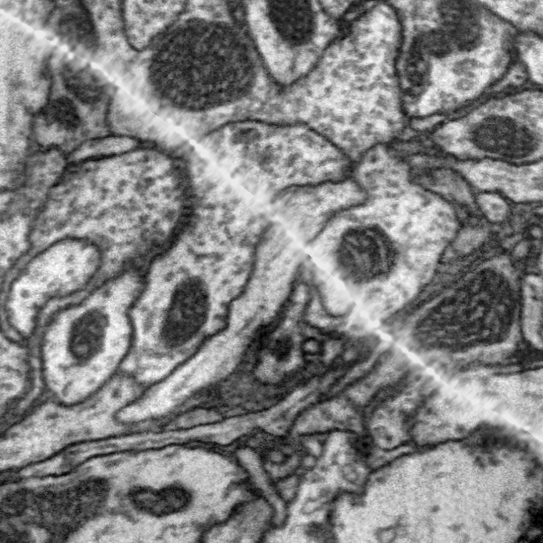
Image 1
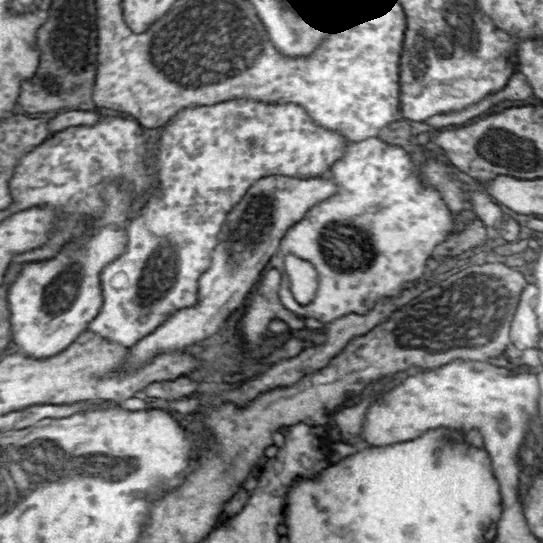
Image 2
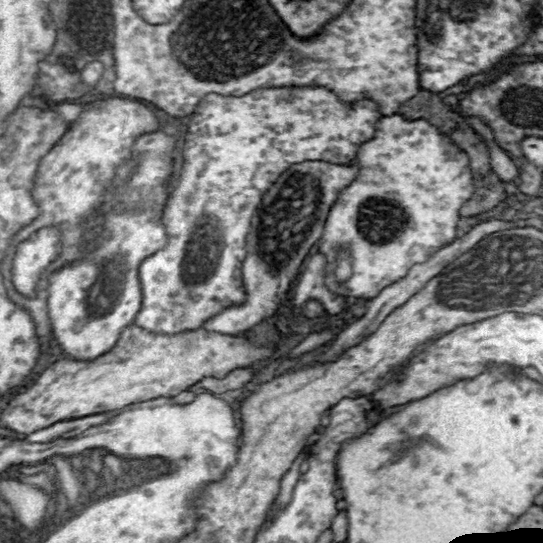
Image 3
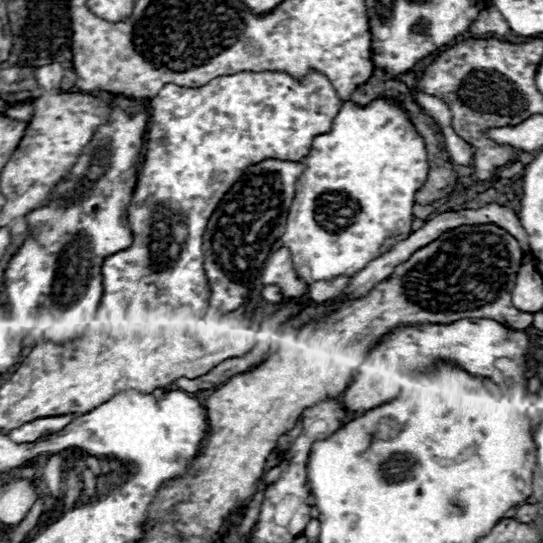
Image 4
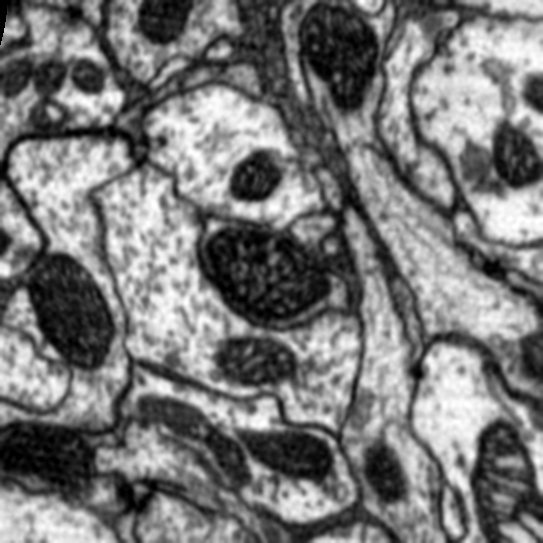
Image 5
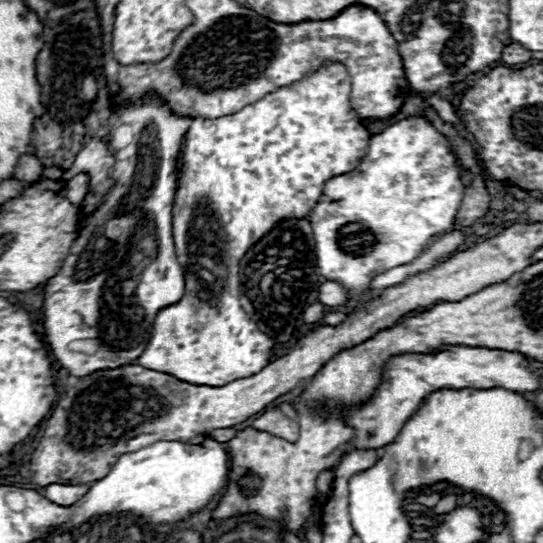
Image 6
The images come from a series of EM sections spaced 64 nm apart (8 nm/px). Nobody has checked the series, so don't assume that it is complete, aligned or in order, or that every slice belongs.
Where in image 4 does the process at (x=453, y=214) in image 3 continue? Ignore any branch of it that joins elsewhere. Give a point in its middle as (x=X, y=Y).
(x=361, y=181)

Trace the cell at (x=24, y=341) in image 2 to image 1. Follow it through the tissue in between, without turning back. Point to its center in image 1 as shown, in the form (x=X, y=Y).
(x=83, y=347)

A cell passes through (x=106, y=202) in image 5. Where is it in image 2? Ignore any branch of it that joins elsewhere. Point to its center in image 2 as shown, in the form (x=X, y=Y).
(x=207, y=159)

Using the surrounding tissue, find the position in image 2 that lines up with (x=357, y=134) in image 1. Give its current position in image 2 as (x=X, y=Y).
(x=352, y=128)

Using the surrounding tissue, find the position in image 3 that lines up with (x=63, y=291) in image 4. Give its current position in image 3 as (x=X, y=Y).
(x=102, y=297)

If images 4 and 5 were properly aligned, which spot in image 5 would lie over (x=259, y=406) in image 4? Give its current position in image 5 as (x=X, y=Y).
(x=443, y=282)

